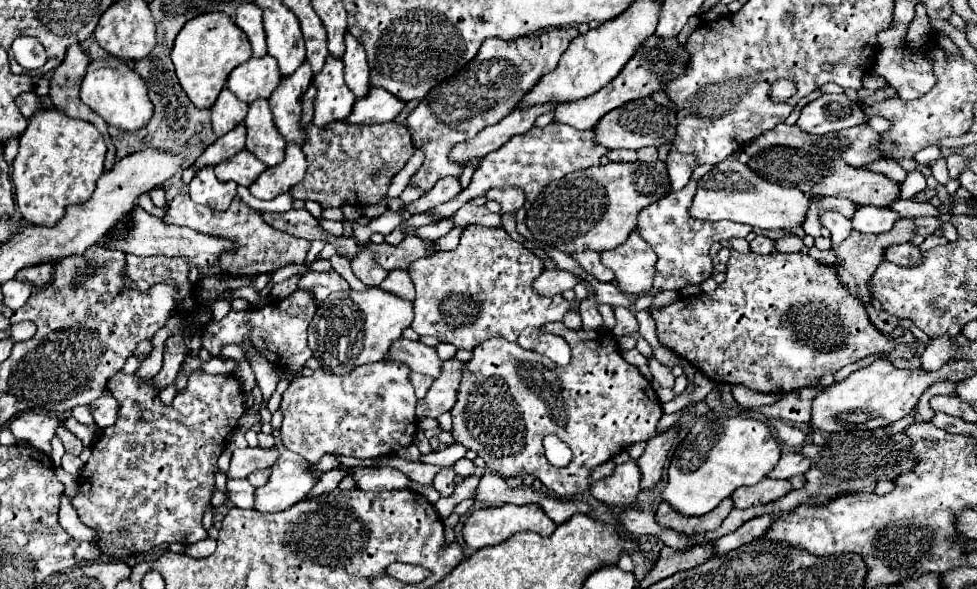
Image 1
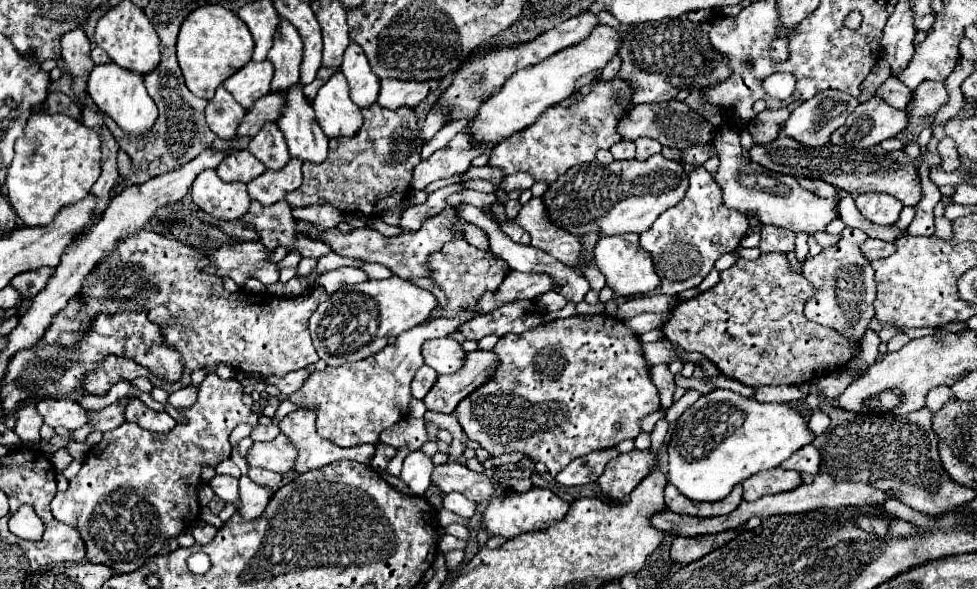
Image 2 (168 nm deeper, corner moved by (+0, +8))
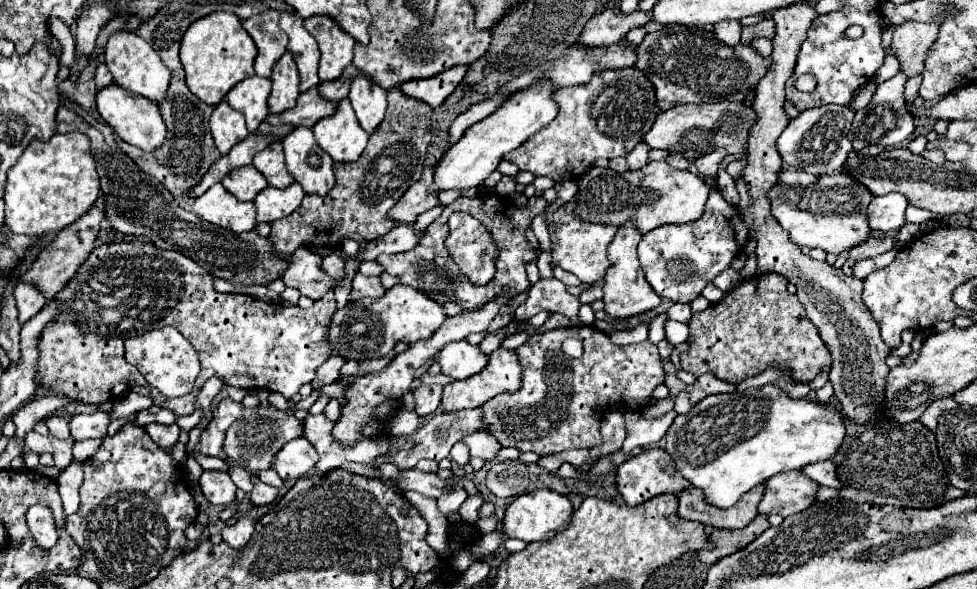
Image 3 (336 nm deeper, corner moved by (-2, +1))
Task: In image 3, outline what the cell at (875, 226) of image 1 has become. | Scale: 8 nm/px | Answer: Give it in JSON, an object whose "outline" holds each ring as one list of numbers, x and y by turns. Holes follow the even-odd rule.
{"outline":[[887,193,883,197,873,197,869,205,869,225,879,231,893,231,905,223,907,197,899,193]]}

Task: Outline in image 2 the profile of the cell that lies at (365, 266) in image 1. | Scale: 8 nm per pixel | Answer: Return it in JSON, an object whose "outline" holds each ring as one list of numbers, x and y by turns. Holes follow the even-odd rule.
{"outline":[[365,262,361,268,365,270,365,274,367,274,369,278,375,278,375,280,379,280,379,278,389,278,389,276,391,276,389,268,385,268,385,266,381,266,381,264,369,264,369,262]]}

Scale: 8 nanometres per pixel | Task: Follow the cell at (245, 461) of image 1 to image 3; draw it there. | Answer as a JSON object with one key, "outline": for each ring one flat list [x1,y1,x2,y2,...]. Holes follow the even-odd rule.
{"outline":[[299,437,287,443,275,455,273,469,279,473,283,481,289,481,289,479,299,479,307,475,317,465,317,461,319,461,319,455,315,447,305,437]]}

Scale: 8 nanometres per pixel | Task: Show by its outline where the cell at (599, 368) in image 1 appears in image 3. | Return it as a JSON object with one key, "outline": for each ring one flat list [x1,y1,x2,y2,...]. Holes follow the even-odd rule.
{"outline":[[575,325,575,327,559,327,559,329,553,329,549,333,543,333,543,335,533,335,525,345,521,345,517,349,519,353,519,363,523,367,523,387,517,391,517,393,501,393,497,397,493,397,491,401,487,401,483,405,483,423,487,427,487,431,491,435,497,437,497,441,503,445,503,447,517,447,521,451,533,451,541,457,547,457,547,455,555,455,559,451,565,451,565,449,589,449,589,447,597,447,601,445,601,433,599,433,599,423,601,423,601,413,607,411,607,409,619,409,619,411,641,411,647,407,649,399,651,399,651,393,657,385,663,383,663,367,661,367,661,357,659,357,659,351,657,351,657,345,653,345,651,341,643,341,643,343,635,343,635,345,627,345,627,347,619,347,619,345,613,345,609,335,603,333,603,331,597,331,595,327,587,327,587,325],[567,337,577,337,581,343,583,343,583,357,581,359,571,359,567,357,563,351,561,351,561,343,563,339]]}

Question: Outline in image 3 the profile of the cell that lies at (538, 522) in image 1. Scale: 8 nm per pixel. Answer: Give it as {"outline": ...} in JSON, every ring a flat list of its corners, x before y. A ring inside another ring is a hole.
{"outline":[[535,489,531,493,519,495,507,507,507,513,505,513,505,519,503,519,503,533,507,537,521,539,525,543,547,541,553,535,557,535,559,531,569,527,571,515,573,515,573,507,571,507,571,501,565,495,561,495,557,491,551,491,551,489]]}

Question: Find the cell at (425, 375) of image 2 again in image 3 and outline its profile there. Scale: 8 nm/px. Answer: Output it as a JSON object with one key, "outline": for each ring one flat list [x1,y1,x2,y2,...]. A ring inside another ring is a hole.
{"outline":[[419,385,413,395,415,395,415,413,419,417,431,415,433,411,437,411,439,403,441,403,441,385]]}

